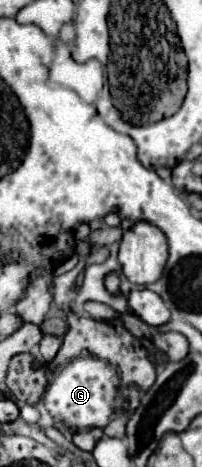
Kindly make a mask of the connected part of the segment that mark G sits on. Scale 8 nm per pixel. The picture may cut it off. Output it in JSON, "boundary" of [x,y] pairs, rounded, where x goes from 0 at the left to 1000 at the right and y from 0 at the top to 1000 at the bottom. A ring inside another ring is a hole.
{"boundary":[[[401,762],[243,801],[243,827],[213,844],[213,865],[262,895],[302,895],[312,921],[520,916],[559,891],[559,861],[589,852],[589,805],[559,784],[460,762]],[[322,904],[342,912],[322,912]]]}

